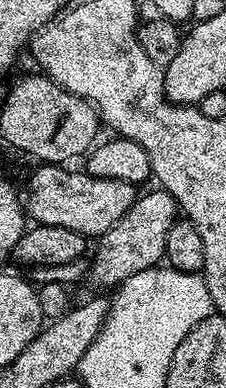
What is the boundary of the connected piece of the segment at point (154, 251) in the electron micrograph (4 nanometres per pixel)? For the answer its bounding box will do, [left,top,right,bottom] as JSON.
[87,191,179,289]

